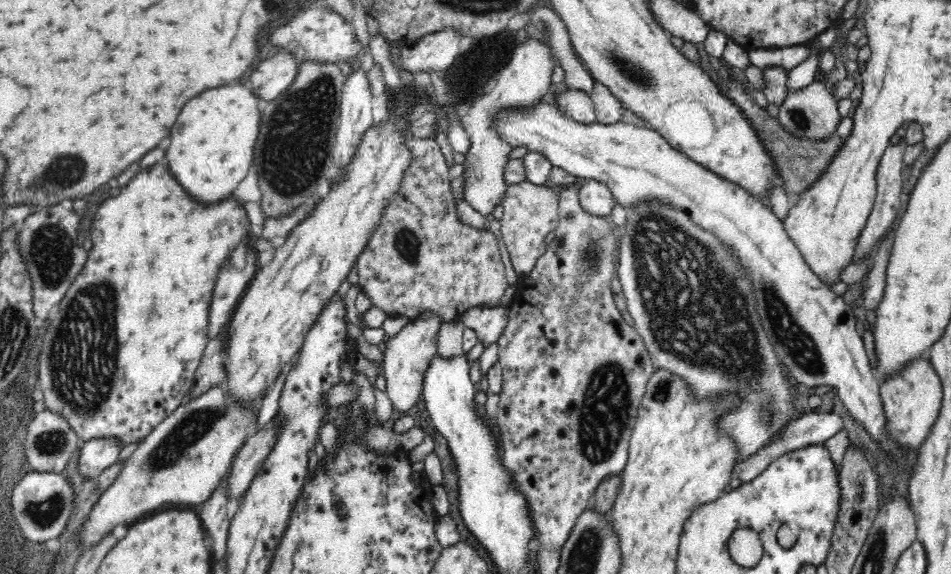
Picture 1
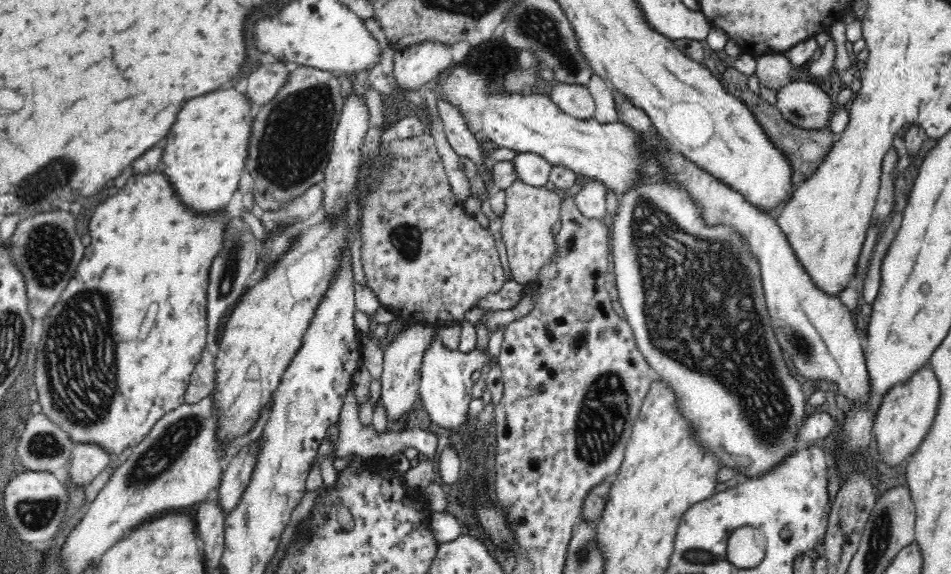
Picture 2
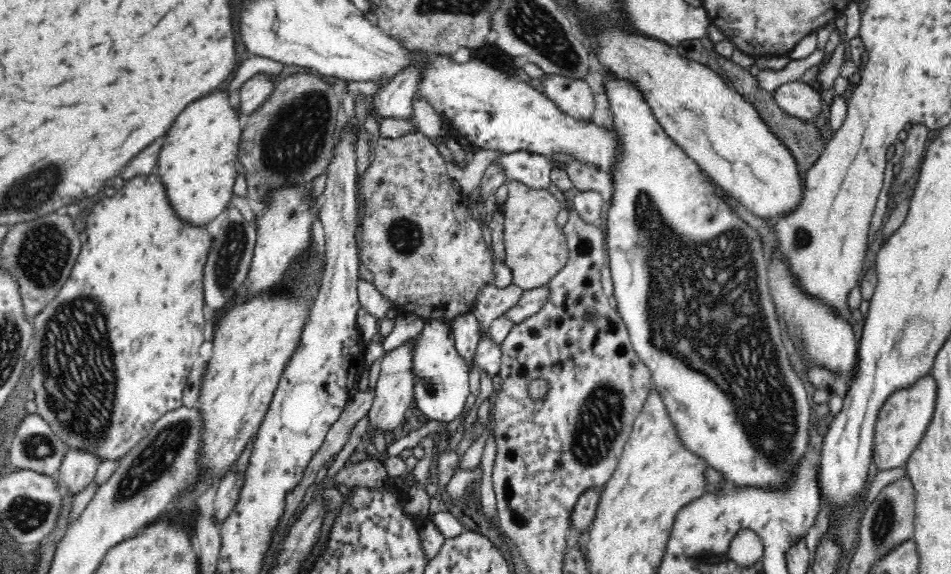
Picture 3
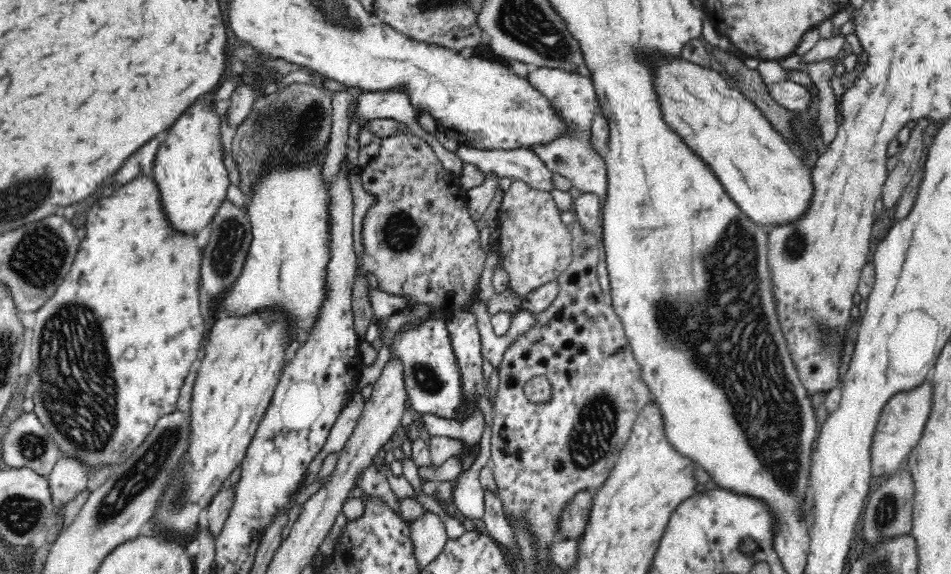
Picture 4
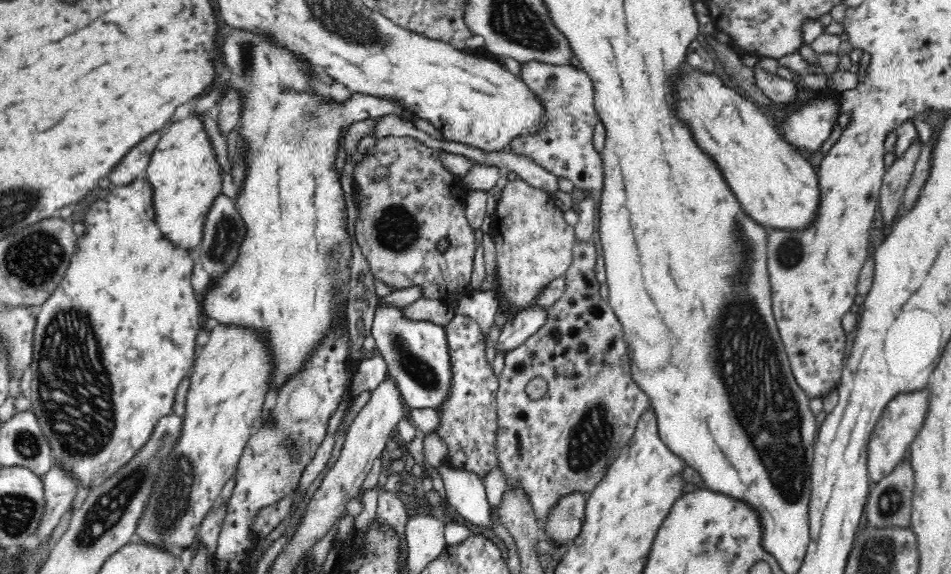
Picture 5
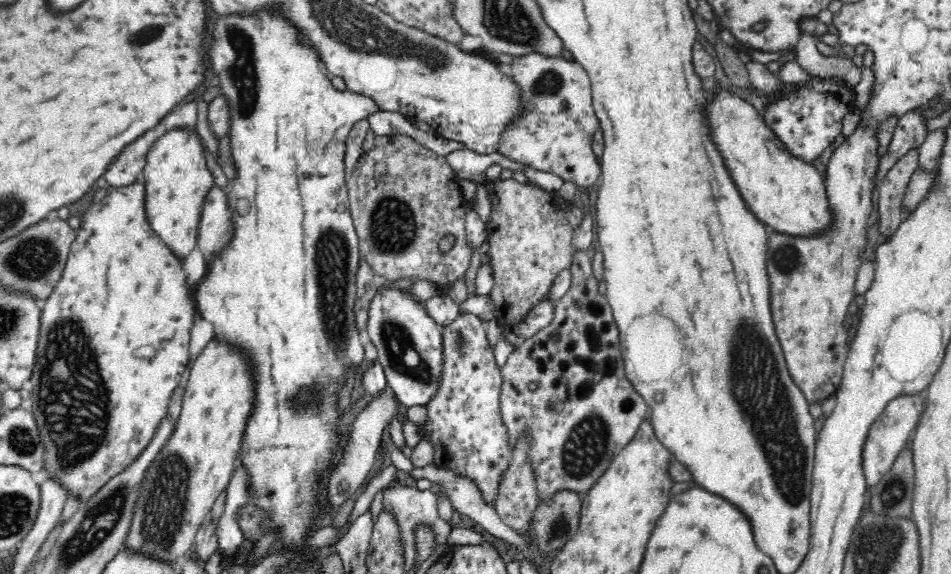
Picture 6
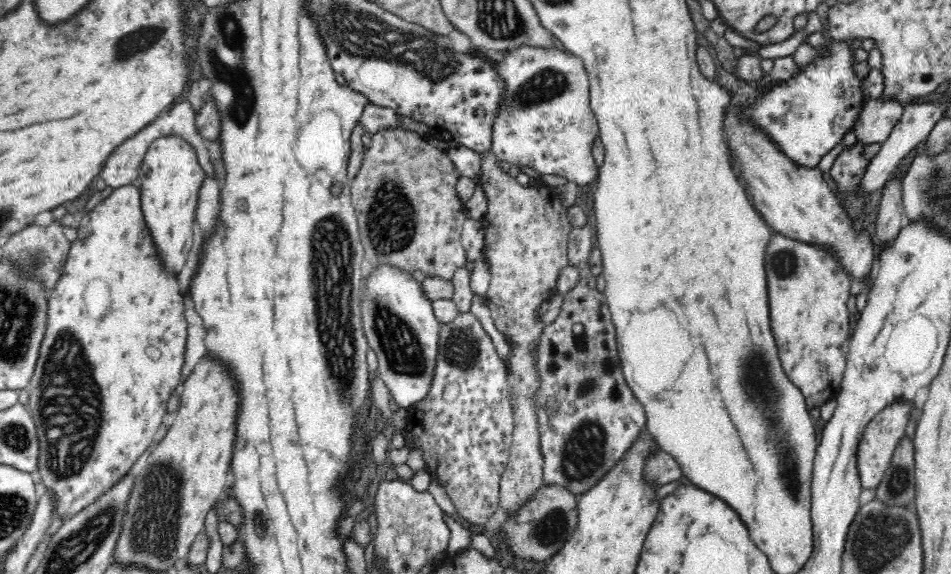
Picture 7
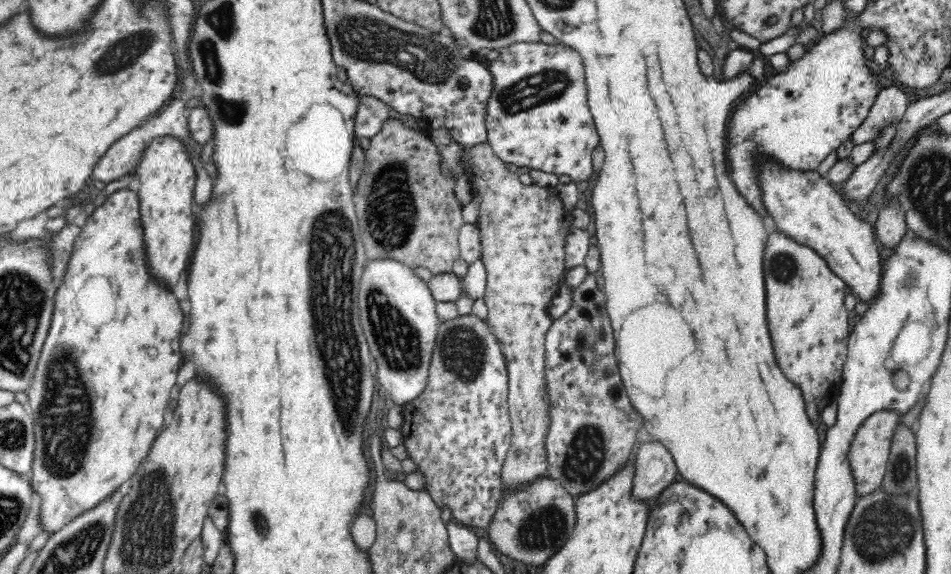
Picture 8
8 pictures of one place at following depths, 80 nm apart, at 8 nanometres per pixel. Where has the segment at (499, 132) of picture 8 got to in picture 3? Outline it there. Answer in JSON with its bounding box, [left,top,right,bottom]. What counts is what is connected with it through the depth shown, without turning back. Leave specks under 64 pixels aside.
[539,74,614,204]

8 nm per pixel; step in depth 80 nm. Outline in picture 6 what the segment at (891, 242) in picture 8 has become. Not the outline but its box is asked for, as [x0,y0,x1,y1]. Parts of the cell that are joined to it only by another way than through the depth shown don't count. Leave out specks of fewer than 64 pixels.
[876,149,919,238]

